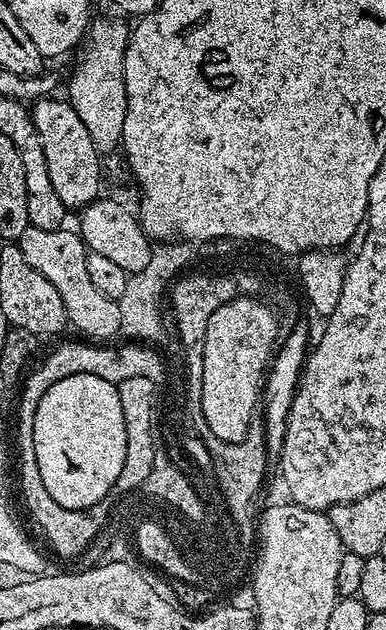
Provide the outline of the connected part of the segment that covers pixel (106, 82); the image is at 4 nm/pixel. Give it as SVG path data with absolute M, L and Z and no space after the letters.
M120 16L99 17L90 24L89 32L83 38L83 44L79 49L81 58L73 69L67 100L73 106L75 115L83 119L83 127L87 127L97 152L108 155L113 148L116 150L120 146L123 119L127 119L125 52L131 29L128 24L125 26L120 21Z

